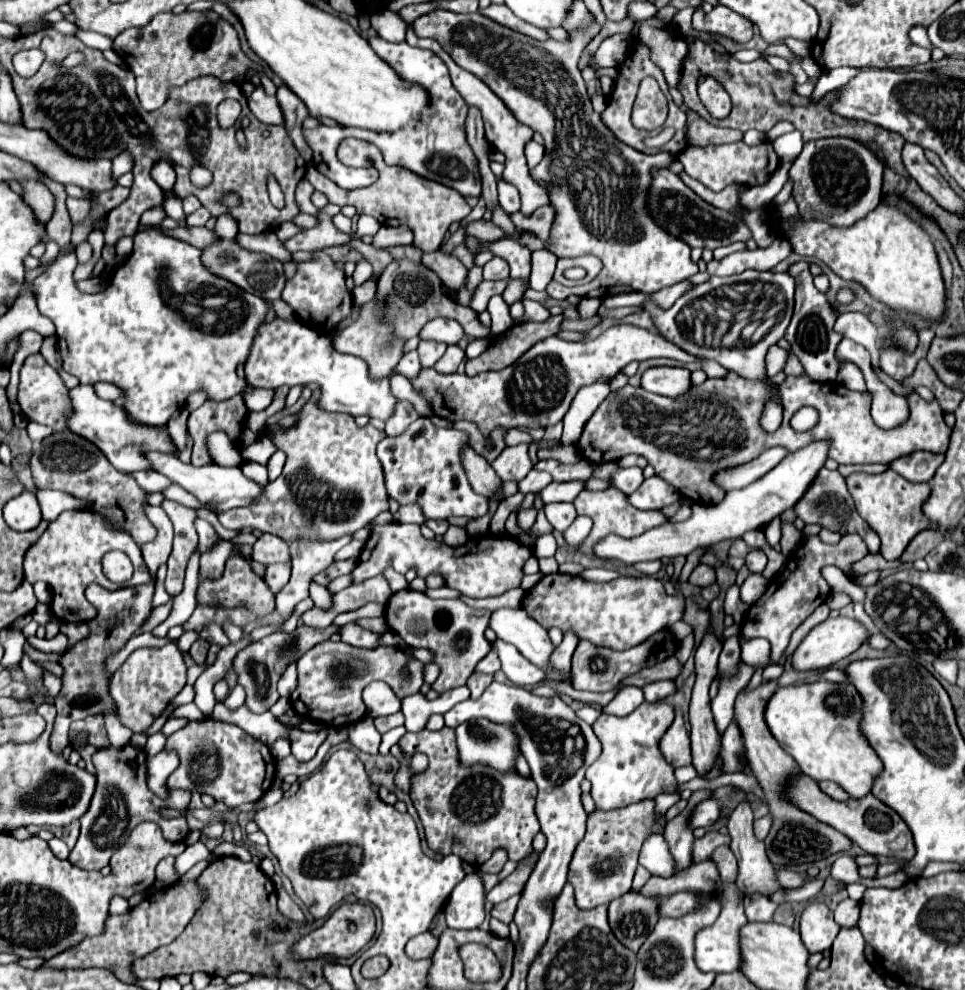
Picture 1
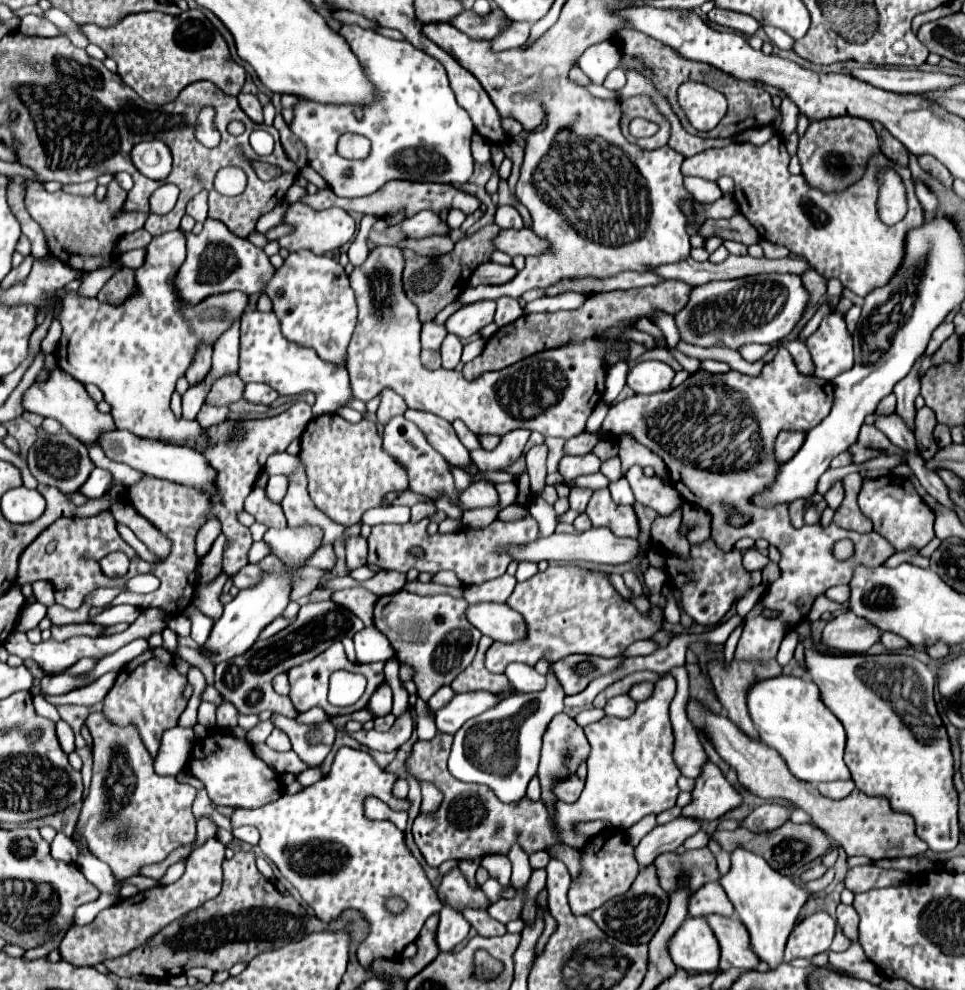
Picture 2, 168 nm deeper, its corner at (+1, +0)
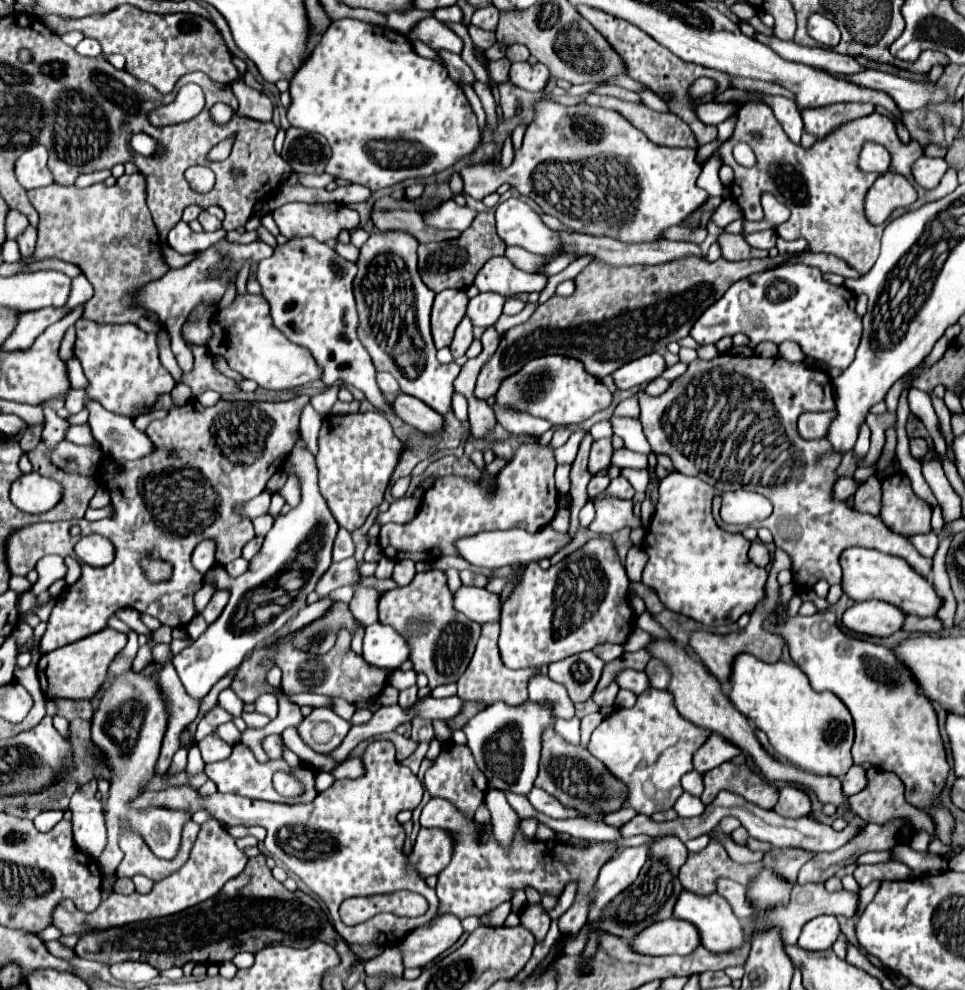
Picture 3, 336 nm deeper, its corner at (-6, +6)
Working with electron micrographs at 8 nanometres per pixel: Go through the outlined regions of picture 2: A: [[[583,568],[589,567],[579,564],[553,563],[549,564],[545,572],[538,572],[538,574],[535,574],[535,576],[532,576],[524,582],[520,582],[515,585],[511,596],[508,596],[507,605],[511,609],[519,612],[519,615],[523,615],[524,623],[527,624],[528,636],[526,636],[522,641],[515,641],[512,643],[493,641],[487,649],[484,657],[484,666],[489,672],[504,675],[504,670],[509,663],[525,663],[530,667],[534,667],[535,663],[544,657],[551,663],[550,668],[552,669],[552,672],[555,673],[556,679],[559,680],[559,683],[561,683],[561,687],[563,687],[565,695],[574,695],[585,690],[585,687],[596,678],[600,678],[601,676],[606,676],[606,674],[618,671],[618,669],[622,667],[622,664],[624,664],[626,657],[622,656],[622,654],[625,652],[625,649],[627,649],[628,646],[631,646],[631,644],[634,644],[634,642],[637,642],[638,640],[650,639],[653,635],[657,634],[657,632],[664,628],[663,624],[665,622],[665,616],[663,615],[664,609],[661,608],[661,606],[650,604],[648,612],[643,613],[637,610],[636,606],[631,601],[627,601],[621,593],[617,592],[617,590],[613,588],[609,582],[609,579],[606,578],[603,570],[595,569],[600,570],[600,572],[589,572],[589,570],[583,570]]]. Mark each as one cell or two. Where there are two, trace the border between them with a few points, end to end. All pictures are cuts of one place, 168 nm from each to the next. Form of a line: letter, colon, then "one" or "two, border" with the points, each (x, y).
A: two, border (621, 655), (605, 657), (603, 655), (574, 653), (567, 654), (551, 663)

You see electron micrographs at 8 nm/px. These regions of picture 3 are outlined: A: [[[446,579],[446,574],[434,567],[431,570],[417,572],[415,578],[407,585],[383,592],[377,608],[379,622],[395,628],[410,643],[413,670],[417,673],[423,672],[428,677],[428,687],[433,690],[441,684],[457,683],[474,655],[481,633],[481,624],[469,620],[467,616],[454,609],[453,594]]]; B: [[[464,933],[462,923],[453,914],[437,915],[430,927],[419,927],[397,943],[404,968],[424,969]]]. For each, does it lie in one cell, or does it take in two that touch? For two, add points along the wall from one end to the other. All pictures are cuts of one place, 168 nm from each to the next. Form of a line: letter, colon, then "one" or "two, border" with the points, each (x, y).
A: one
B: one

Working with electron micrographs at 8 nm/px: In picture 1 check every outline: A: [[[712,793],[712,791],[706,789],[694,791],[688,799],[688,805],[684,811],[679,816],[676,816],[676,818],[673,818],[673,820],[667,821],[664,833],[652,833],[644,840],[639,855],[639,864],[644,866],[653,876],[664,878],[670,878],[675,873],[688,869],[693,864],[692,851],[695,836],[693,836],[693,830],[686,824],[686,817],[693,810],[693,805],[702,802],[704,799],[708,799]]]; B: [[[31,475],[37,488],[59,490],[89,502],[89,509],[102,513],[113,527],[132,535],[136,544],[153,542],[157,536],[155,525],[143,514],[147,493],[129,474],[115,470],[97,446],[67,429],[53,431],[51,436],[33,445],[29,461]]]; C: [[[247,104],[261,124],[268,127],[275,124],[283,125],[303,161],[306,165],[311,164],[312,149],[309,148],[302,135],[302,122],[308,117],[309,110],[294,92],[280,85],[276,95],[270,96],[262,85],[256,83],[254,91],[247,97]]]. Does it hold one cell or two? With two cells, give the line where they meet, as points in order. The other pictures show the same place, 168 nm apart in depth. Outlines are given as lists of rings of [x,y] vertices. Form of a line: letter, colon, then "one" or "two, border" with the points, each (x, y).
A: two, border (663, 833), (663, 839), (675, 864), (675, 872)
B: one
C: two, border (275, 95), (283, 118), (283, 125)

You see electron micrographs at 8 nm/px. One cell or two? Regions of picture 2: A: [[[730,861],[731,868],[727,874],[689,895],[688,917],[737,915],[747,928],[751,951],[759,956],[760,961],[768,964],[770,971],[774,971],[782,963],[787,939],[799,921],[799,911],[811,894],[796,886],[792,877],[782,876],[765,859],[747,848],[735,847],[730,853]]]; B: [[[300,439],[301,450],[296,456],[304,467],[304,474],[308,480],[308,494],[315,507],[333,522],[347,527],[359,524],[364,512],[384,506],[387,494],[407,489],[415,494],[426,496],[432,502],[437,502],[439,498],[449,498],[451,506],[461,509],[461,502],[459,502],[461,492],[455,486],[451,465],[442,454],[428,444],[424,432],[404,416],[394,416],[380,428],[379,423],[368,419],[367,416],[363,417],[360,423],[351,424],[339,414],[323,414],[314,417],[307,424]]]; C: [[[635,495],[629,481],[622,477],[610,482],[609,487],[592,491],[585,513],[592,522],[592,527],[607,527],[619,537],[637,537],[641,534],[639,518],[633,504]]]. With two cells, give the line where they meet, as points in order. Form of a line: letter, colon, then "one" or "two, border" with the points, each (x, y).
A: two, border (718, 880), (718, 883), (732, 903), (736, 914)
B: two, border (380, 428), (382, 449), (401, 466), (407, 476), (408, 488)
C: two, border (608, 487), (611, 498), (616, 503), (632, 505)

